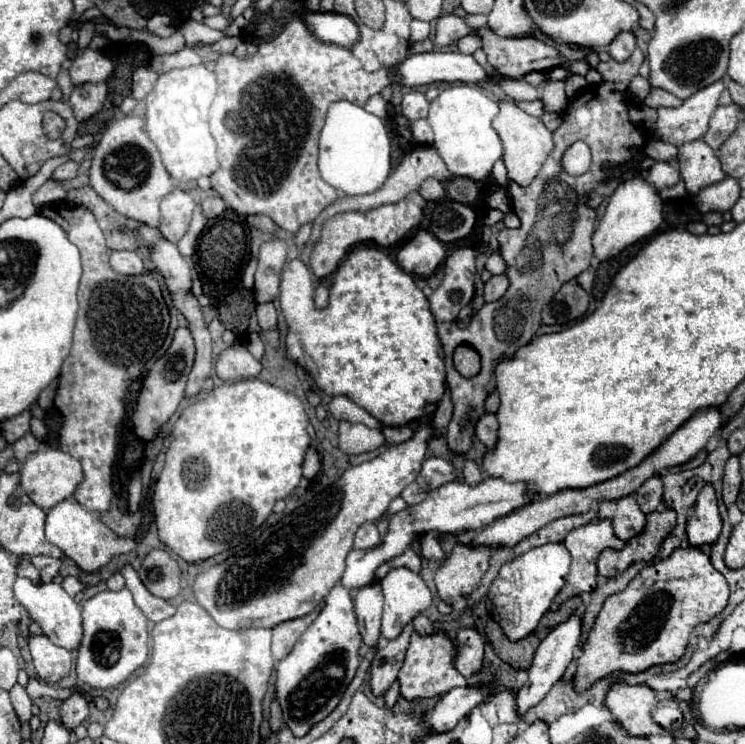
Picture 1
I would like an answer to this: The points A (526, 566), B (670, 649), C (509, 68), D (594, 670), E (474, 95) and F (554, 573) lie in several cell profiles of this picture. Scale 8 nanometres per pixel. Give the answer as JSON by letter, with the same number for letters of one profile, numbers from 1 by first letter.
{"A":1,"B":2,"C":3,"D":2,"E":4,"F":1}

